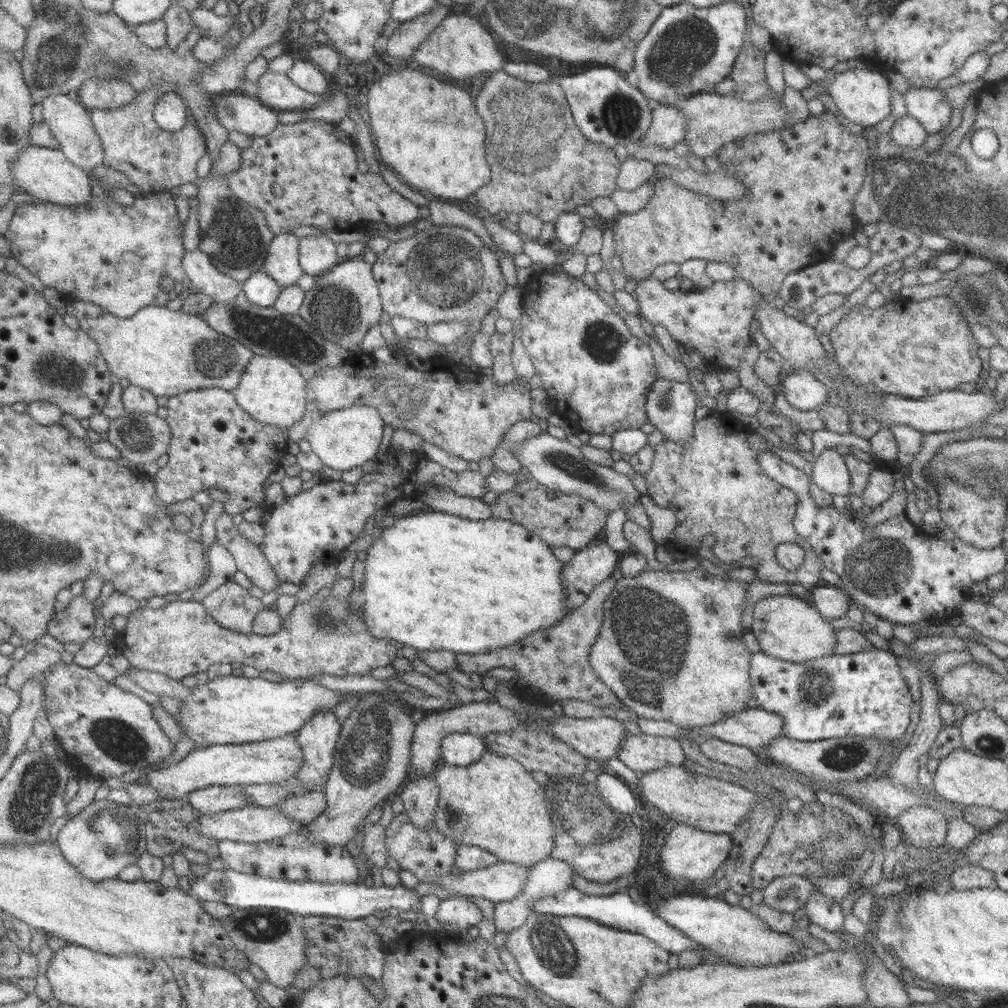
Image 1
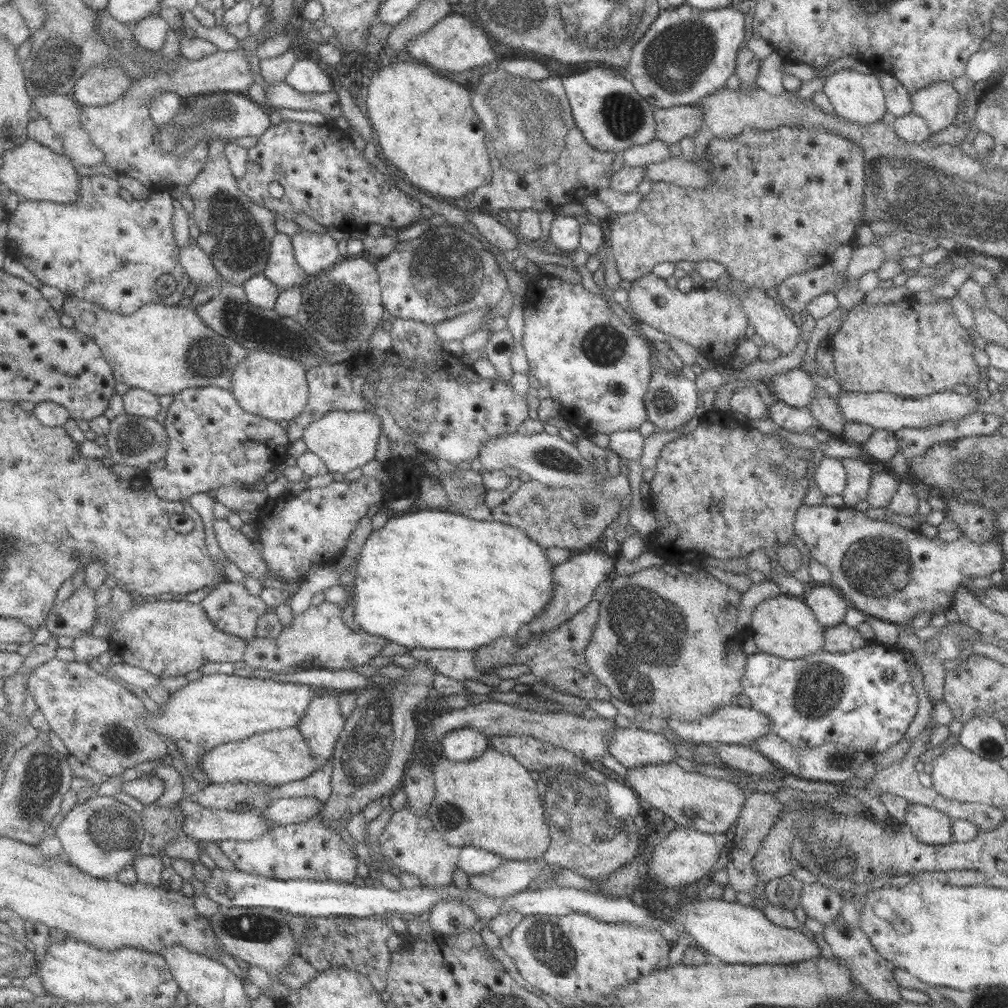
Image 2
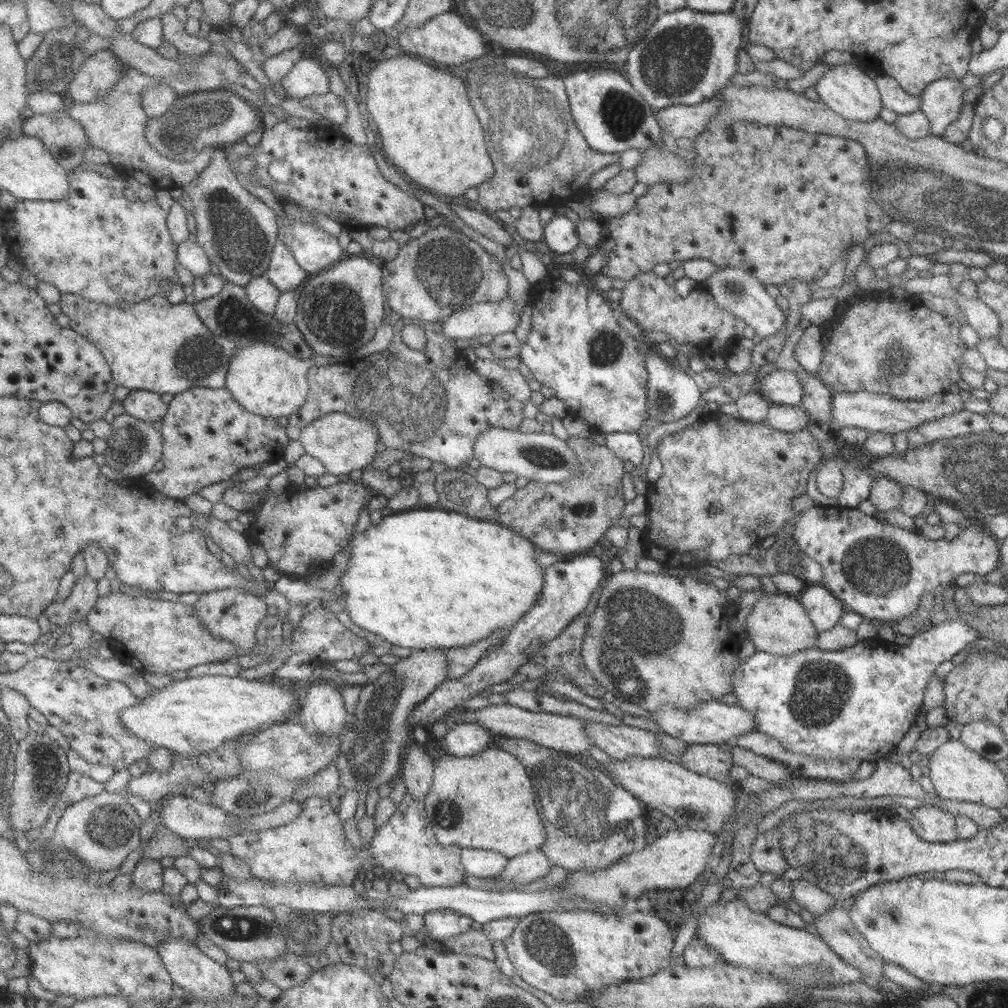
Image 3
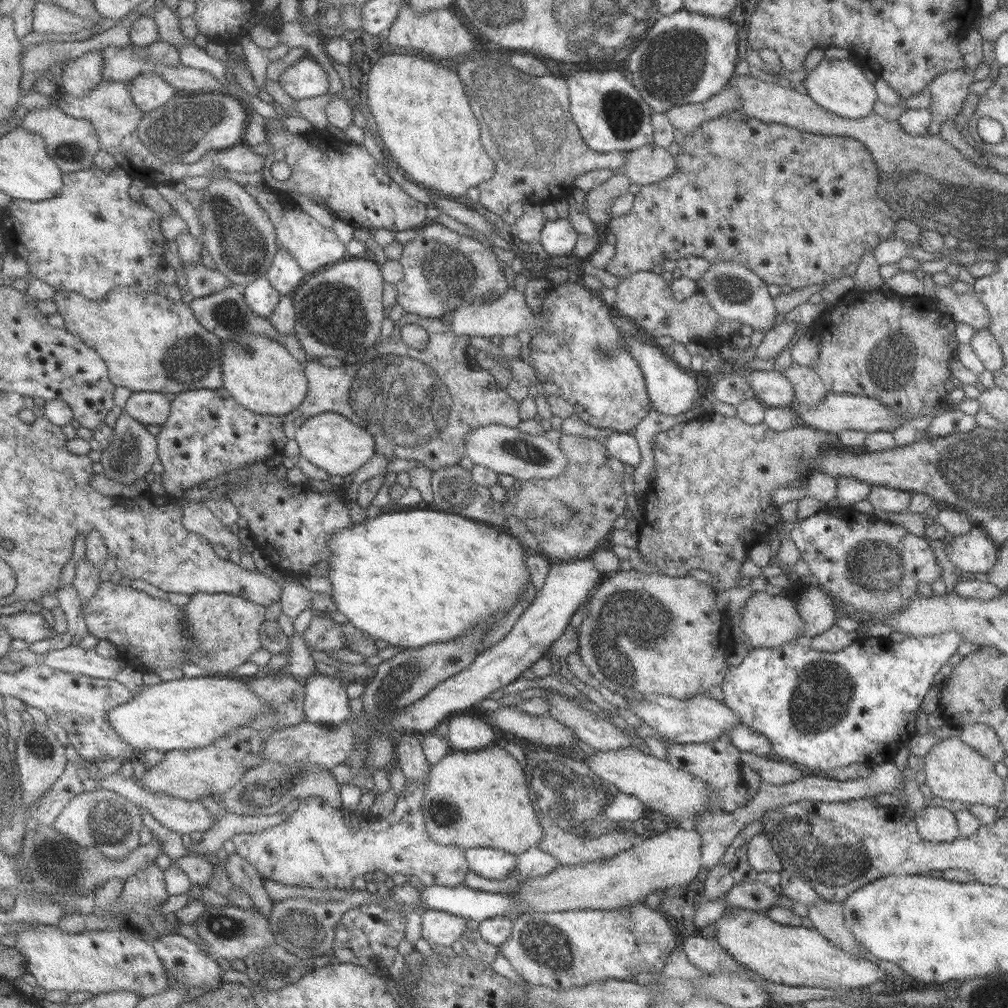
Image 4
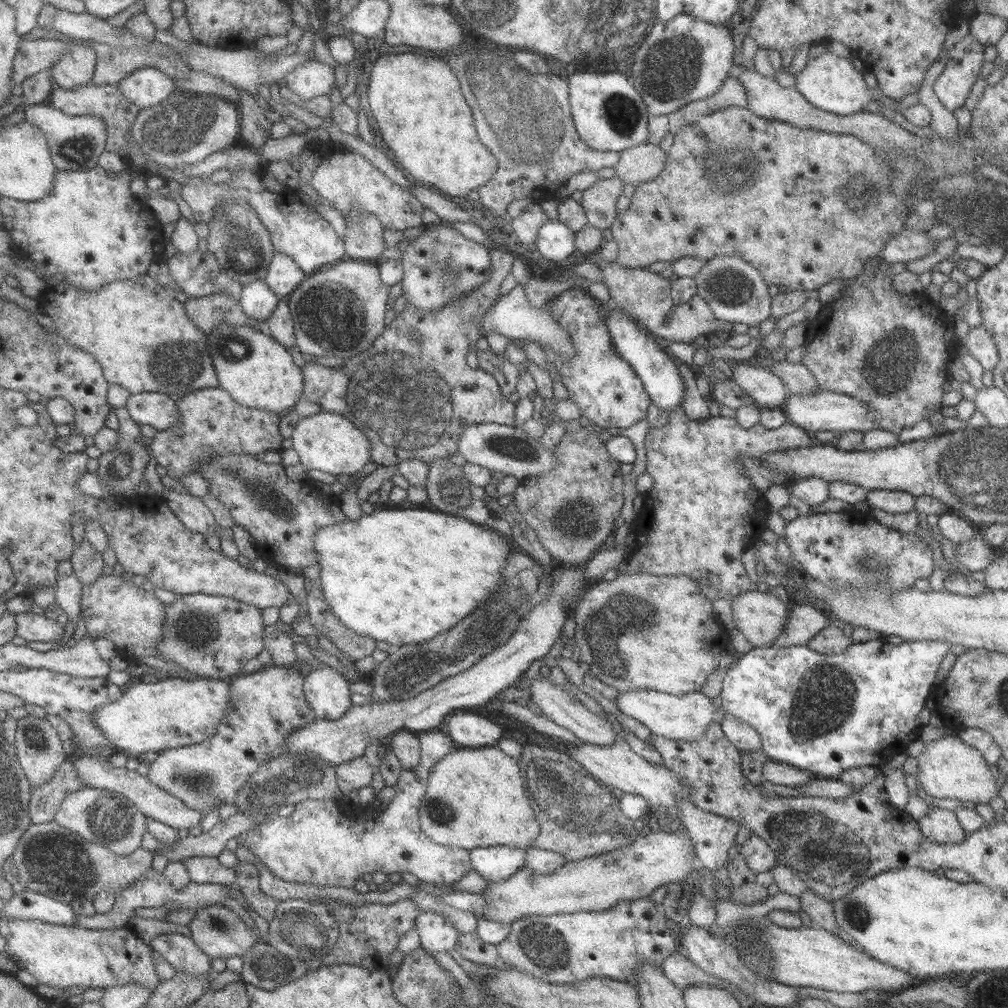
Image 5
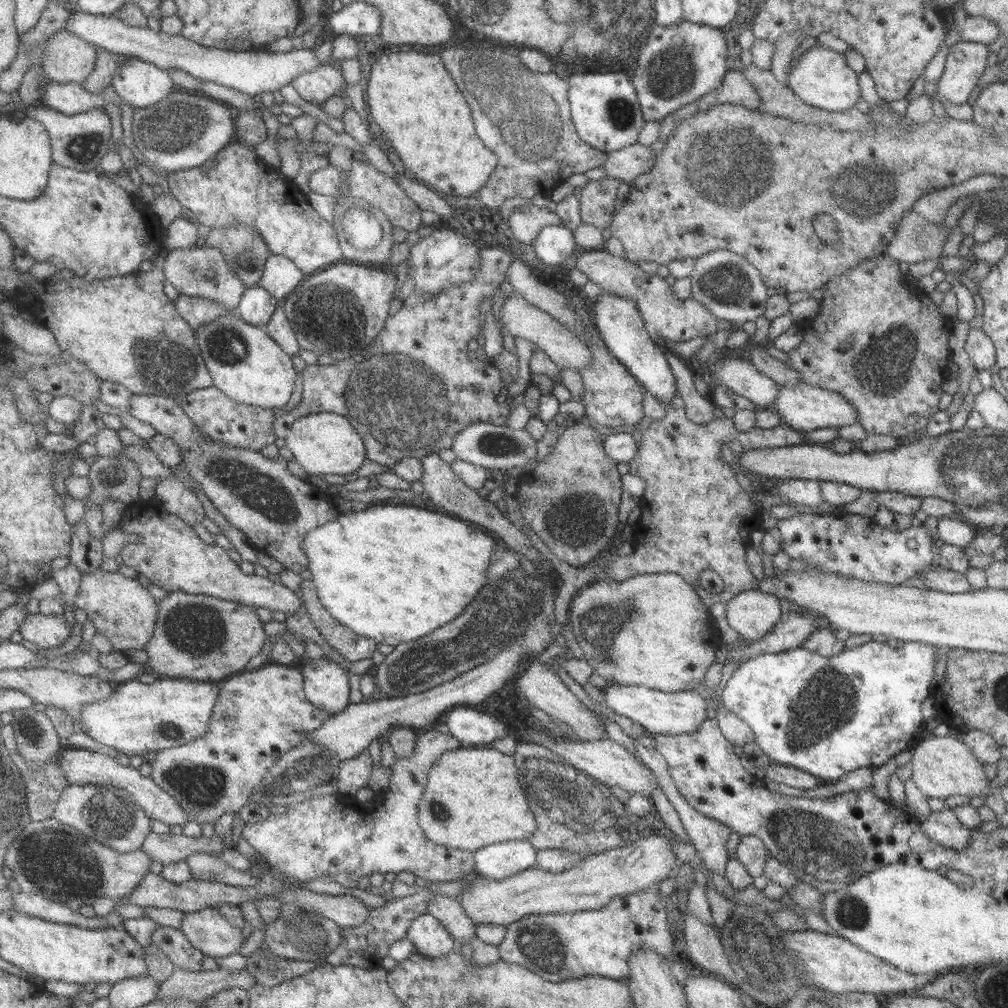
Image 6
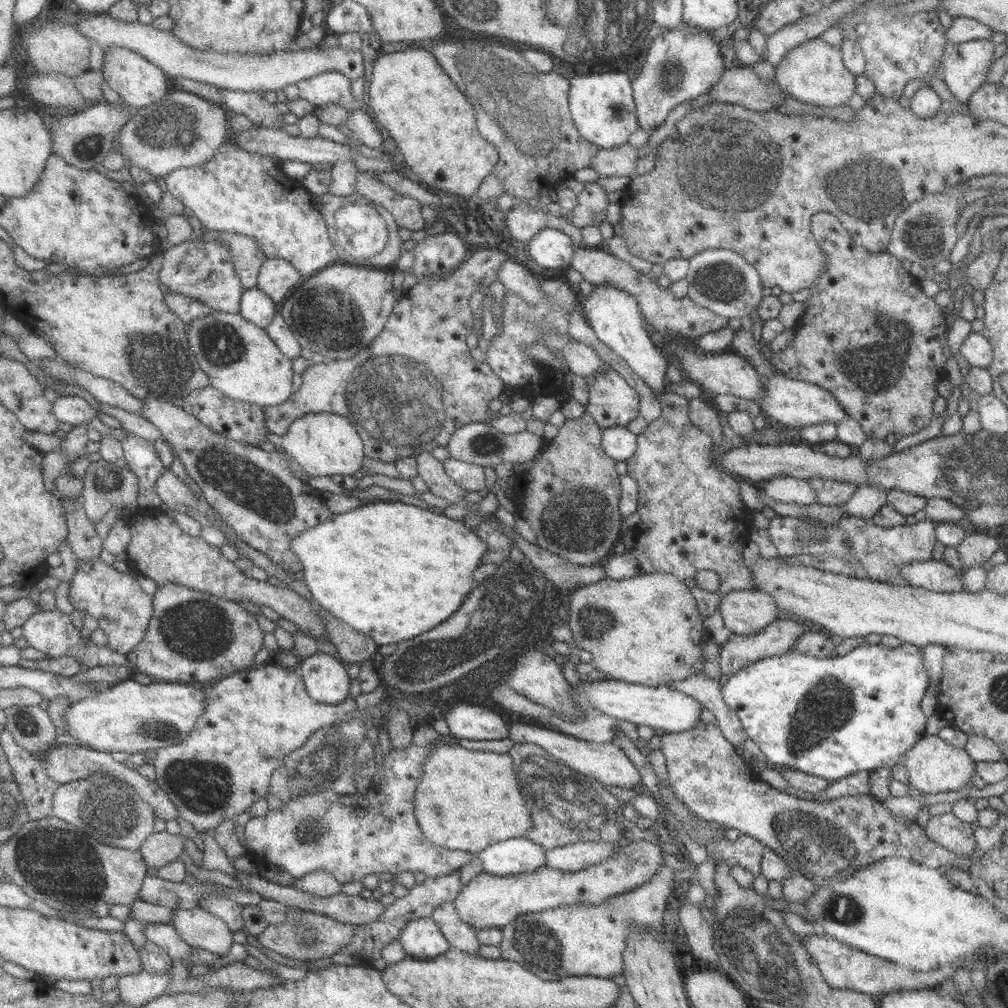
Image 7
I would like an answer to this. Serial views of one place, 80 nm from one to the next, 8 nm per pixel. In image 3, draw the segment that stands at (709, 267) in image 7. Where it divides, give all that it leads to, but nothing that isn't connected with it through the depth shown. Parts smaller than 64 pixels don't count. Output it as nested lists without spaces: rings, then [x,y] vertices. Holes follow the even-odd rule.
[[[729,266],[727,268],[717,267],[713,276],[709,276],[705,281],[697,282],[693,290],[709,293],[721,310],[730,312],[735,318],[742,320],[747,326],[751,326],[754,334],[759,335],[761,339],[772,337],[775,333],[783,333],[784,342],[787,340],[789,333],[784,328],[786,318],[783,317],[783,310],[777,306],[776,300],[765,291],[761,282],[751,278],[743,270],[729,268]]]

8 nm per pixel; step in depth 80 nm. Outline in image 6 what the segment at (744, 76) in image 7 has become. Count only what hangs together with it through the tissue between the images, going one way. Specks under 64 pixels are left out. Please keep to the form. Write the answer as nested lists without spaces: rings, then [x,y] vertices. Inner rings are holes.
[[[728,70],[722,78],[722,83],[715,90],[696,100],[695,112],[713,105],[741,105],[757,111],[760,98],[756,88],[744,77],[741,70]]]

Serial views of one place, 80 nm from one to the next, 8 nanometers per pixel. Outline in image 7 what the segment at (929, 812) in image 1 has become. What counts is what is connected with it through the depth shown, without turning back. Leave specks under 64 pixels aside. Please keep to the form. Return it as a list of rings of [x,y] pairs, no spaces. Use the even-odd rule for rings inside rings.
[[[946,812],[929,817],[924,827],[924,833],[929,841],[936,842],[955,855],[972,856],[976,850],[973,828],[971,824],[961,822],[953,814]]]

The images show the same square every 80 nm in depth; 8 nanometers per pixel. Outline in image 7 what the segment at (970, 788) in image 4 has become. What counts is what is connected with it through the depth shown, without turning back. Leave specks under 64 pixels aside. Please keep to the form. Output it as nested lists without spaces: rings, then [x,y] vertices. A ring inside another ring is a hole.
[[[924,734],[909,748],[899,763],[903,765],[908,774],[908,784],[913,785],[921,793],[951,792],[955,796],[961,795],[966,790],[966,783],[975,775],[975,762],[969,759],[965,750],[947,745],[937,735]]]

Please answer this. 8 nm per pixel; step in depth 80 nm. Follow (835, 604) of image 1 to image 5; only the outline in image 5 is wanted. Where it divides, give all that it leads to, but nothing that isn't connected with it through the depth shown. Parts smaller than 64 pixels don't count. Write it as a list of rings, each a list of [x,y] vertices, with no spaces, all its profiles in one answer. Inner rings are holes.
[[[808,603],[791,605],[789,618],[783,626],[781,636],[777,636],[771,647],[806,645],[807,642],[828,625],[827,614],[817,604]]]

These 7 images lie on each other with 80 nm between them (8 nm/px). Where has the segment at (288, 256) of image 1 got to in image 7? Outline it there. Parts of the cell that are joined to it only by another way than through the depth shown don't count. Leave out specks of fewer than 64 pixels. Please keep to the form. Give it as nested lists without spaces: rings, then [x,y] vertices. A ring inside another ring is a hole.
[[[266,258],[259,268],[256,288],[279,305],[303,279],[289,262],[280,258]]]

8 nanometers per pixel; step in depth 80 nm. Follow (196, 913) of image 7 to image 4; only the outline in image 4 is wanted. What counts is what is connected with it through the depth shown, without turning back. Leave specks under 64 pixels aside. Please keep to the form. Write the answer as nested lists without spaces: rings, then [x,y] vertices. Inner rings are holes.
[[[207,905],[198,919],[191,925],[197,936],[208,948],[208,954],[212,958],[225,958],[244,960],[253,951],[275,944],[273,933],[270,932],[267,917],[259,914],[254,908],[243,910],[235,905],[223,905],[212,907]]]

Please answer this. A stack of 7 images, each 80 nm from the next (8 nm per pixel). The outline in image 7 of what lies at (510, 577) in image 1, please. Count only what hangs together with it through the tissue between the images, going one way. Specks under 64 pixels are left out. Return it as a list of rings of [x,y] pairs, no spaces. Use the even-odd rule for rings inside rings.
[[[378,501],[361,505],[355,509],[351,509],[342,514],[336,514],[331,518],[302,530],[290,540],[290,551],[297,557],[301,563],[302,581],[309,591],[310,597],[317,603],[323,611],[329,612],[329,615],[335,619],[341,620],[345,625],[355,629],[355,632],[363,634],[373,640],[373,643],[380,645],[397,644],[401,641],[415,638],[419,634],[427,632],[427,630],[441,624],[445,618],[453,615],[455,610],[461,606],[461,602],[465,600],[469,590],[471,590],[471,573],[480,566],[481,555],[486,549],[485,543],[463,523],[462,520],[454,520],[445,517],[445,515],[435,514],[427,509],[401,503],[401,501],[386,502]]]

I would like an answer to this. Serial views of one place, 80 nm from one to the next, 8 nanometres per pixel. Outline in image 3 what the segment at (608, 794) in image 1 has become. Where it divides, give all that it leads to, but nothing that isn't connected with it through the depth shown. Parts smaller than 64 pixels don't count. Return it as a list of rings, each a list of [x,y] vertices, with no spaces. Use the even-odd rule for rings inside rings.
[[[616,784],[610,788],[613,790],[609,796],[604,815],[609,823],[619,821],[631,821],[637,816],[643,815],[645,807],[632,794]]]

